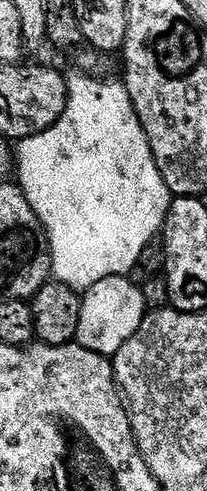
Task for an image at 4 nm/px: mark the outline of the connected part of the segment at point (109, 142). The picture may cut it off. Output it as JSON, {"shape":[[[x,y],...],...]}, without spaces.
{"shape":[[[78,74],[66,83],[66,107],[56,124],[42,134],[33,134],[30,138],[23,138],[16,146],[16,174],[17,185],[22,187],[22,194],[28,200],[32,212],[40,220],[50,241],[50,255],[52,256],[52,274],[57,281],[70,286],[79,292],[92,288],[92,284],[100,284],[100,280],[120,278],[129,275],[134,265],[140,260],[140,252],[148,248],[153,238],[159,237],[160,231],[166,225],[166,214],[170,210],[172,195],[164,184],[164,176],[160,176],[160,168],[156,168],[156,160],[152,156],[152,148],[144,128],[134,111],[132,100],[128,96],[125,85],[118,82],[101,82],[98,78],[89,78],[86,74]]]}

